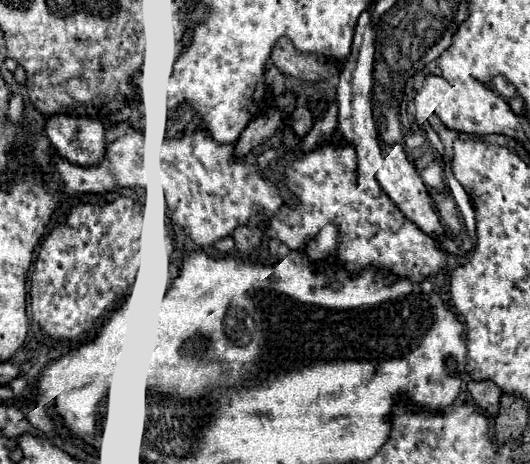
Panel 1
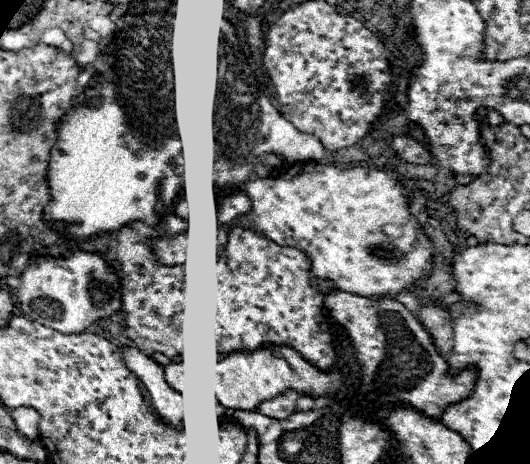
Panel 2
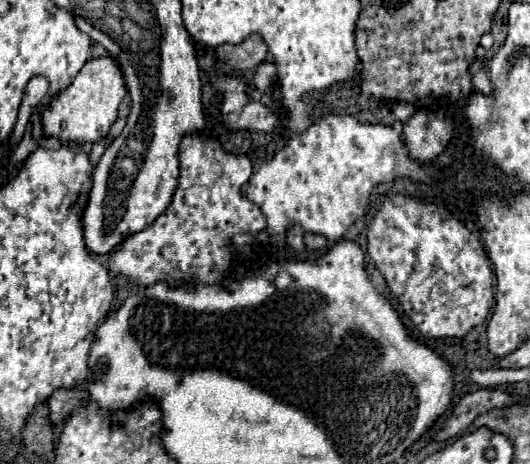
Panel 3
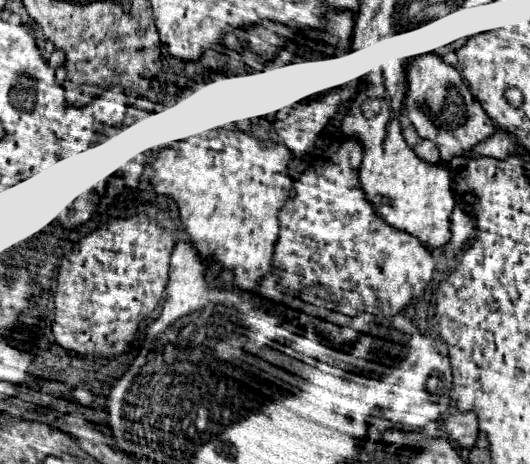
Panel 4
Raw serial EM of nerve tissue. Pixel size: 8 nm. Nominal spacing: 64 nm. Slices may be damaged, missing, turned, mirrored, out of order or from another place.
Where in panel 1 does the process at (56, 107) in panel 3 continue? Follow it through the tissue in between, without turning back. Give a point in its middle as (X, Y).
(463, 104)

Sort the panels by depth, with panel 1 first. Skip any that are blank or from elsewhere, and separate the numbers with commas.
1, 3, 4, 2

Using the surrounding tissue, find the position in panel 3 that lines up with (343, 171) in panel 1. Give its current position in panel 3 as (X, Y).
(191, 167)

